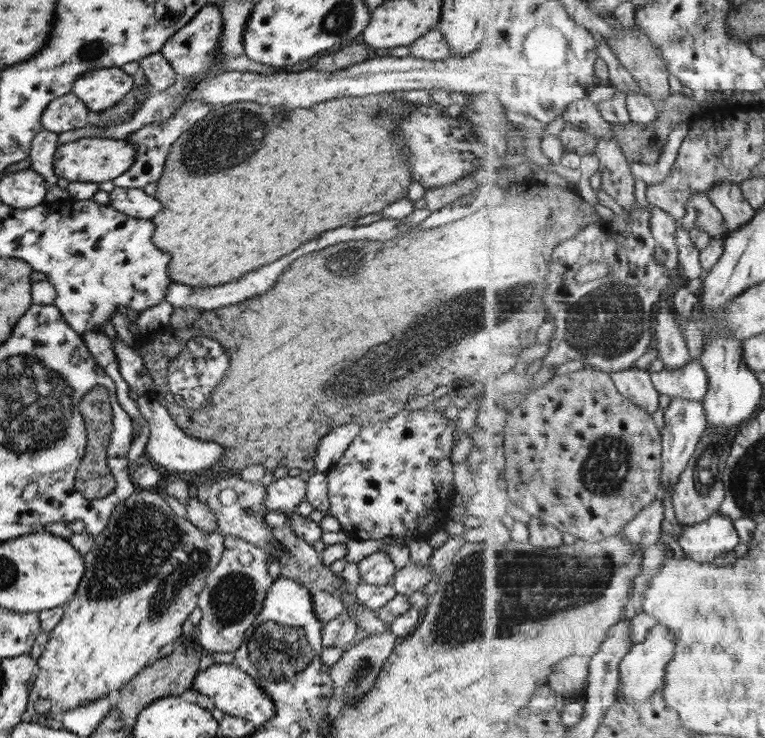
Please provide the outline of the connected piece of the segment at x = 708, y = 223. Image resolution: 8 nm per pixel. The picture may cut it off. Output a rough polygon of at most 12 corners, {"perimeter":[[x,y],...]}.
{"perimeter":[[705,193],[688,200],[681,226],[725,240],[723,213]]}

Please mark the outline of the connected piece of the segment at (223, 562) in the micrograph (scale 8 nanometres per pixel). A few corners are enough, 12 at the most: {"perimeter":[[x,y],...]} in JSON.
{"perimeter":[[221,536],[194,640],[233,653],[274,579],[271,559]]}

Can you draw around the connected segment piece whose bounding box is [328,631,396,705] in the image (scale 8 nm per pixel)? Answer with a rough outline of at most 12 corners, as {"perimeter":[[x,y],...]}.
{"perimeter":[[362,637],[328,667],[333,698],[359,700],[395,644]]}

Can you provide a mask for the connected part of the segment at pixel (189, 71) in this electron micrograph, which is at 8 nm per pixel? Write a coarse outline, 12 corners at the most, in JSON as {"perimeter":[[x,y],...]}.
{"perimeter":[[215,7],[200,8],[160,53],[179,77],[198,76],[219,54]]}

